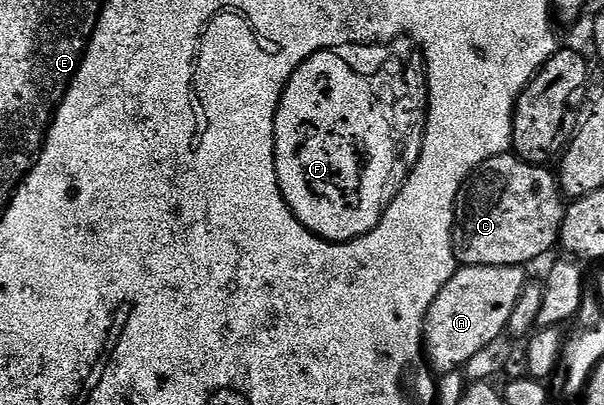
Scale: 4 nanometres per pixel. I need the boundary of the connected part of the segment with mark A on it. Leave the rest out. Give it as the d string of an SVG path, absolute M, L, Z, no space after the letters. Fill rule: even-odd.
M463 267L440 289L436 301L426 314L424 355L438 371L454 371L465 368L466 363L488 341L503 338L508 317L520 301L520 293L528 282L527 272L520 267Z

